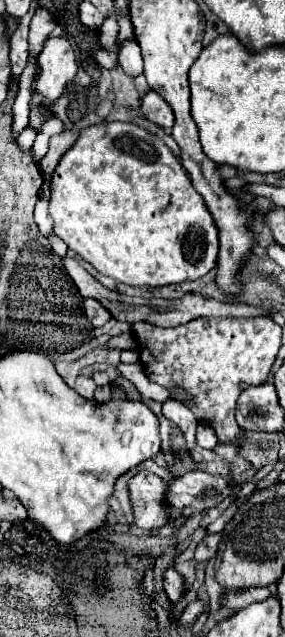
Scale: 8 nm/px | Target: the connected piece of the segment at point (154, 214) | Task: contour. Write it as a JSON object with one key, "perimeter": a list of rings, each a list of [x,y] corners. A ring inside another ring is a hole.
{"perimeter":[[[111,121],[111,123],[103,123],[103,125],[93,125],[93,127],[85,129],[79,135],[77,143],[63,155],[63,159],[59,161],[59,165],[57,165],[55,173],[53,173],[51,197],[49,197],[49,215],[53,219],[53,233],[57,237],[61,237],[71,251],[75,251],[87,263],[91,263],[99,273],[103,273],[107,277],[113,277],[115,281],[125,283],[125,285],[161,287],[161,285],[173,285],[173,283],[183,283],[183,281],[195,281],[195,279],[207,275],[217,265],[217,253],[219,253],[217,225],[215,225],[209,209],[205,207],[203,197],[195,191],[189,177],[187,177],[187,173],[183,171],[179,159],[163,143],[163,139],[159,139],[151,131],[147,131],[147,129],[139,127],[139,125],[133,125],[133,123]]]}

